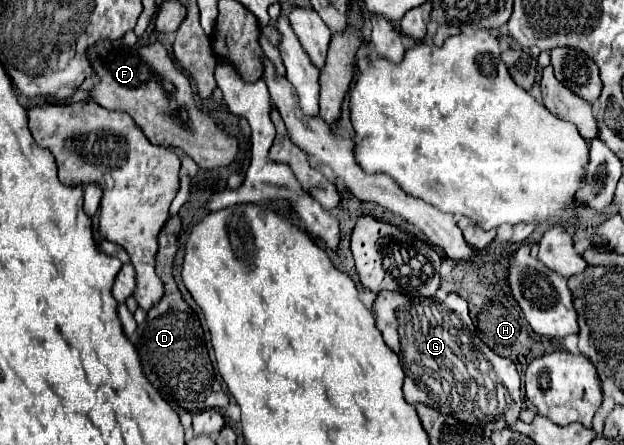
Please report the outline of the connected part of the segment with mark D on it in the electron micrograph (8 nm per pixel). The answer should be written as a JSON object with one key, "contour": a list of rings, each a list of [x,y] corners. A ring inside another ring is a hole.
{"contour":[[[173,216],[169,224],[159,234],[159,250],[155,260],[155,272],[163,280],[163,298],[147,312],[143,324],[137,326],[139,350],[143,374],[151,380],[155,390],[173,406],[185,408],[189,412],[201,412],[209,408],[225,408],[229,404],[227,394],[221,392],[219,382],[213,376],[213,366],[203,342],[203,328],[195,312],[181,298],[181,292],[173,280],[173,258],[177,252],[177,232],[181,228],[181,218]]]}

